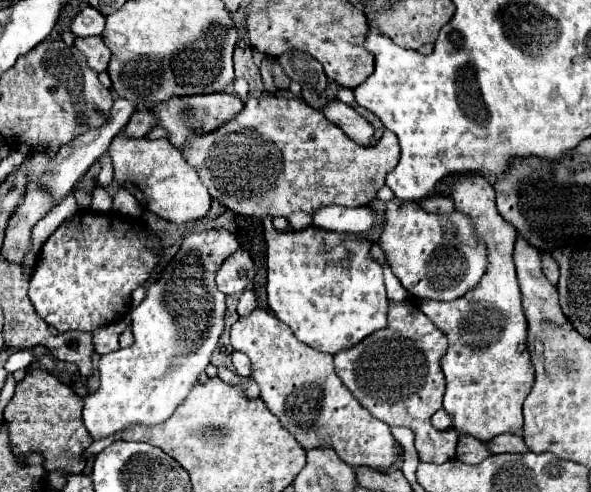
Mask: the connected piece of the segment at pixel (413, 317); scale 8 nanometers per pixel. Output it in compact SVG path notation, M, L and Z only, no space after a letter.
M411 299L403 305L389 303L389 325L387 329L381 329L379 333L373 333L373 337L363 339L353 349L345 349L343 353L335 355L335 373L339 379L347 385L347 389L353 393L359 403L369 409L373 417L387 423L389 427L407 427L415 433L415 449L419 453L419 461L425 463L447 463L455 459L455 445L457 435L455 433L443 433L437 431L431 425L431 415L441 409L443 405L443 393L445 393L445 377L439 365L441 355L447 351L447 337L435 325L423 315L419 309L419 301Z

